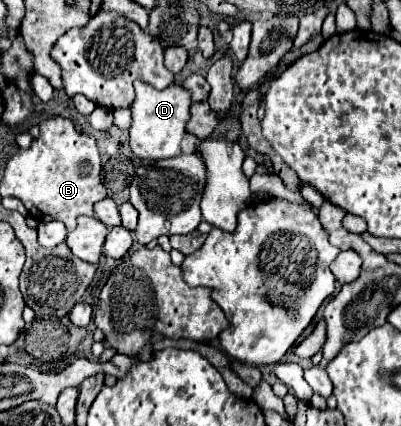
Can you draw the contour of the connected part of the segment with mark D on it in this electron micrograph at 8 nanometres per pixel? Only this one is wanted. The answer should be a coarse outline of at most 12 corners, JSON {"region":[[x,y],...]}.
{"region":[[136,80],[130,148],[180,156],[190,94]]}

